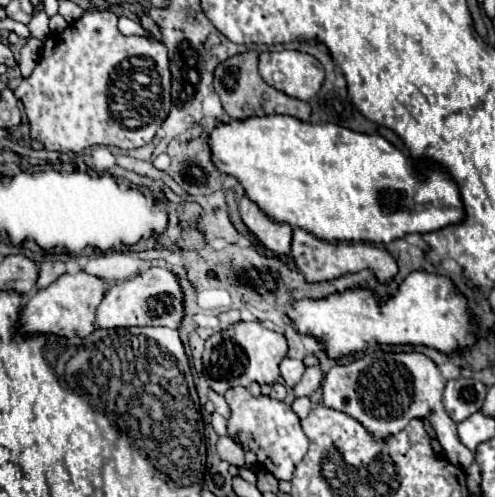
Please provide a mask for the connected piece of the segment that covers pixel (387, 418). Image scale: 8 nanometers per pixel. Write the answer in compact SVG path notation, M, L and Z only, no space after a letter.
M369 351L361 359L347 365L335 365L323 379L323 405L343 411L363 423L375 439L385 439L399 433L411 419L427 419L435 429L439 443L453 465L467 469L473 463L469 451L457 435L457 425L449 419L441 395L447 379L439 373L437 365L421 353L395 353L395 351Z

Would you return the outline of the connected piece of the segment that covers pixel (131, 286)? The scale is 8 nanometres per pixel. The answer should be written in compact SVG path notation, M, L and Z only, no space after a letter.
M149 267L133 279L115 283L107 289L99 309L97 309L97 327L115 329L115 327L133 327L133 325L163 325L179 329L185 317L185 299L179 277L163 267Z

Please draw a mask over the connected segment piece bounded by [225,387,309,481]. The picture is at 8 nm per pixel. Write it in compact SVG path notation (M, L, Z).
M235 387L225 393L225 399L231 407L229 419L229 433L231 437L239 439L243 447L249 447L257 455L257 463L263 465L269 473L273 473L279 481L291 481L291 475L297 463L305 457L309 441L301 429L299 417L293 413L291 405L261 395L259 399L251 397L249 389Z

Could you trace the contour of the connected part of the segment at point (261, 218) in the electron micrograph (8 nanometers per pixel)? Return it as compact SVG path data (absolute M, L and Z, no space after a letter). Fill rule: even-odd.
M249 197L239 203L239 213L247 229L273 253L285 255L291 251L291 225L267 217Z

